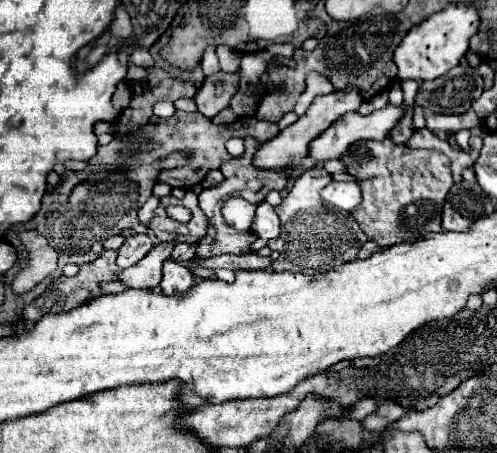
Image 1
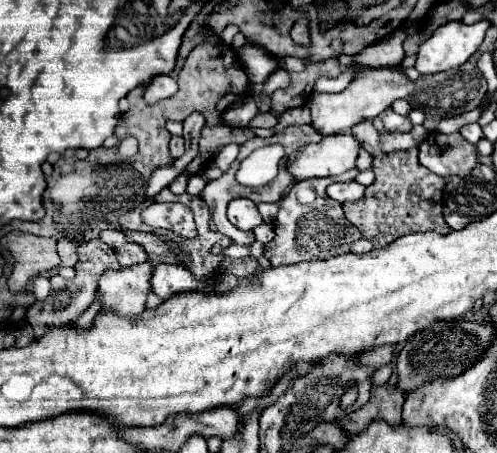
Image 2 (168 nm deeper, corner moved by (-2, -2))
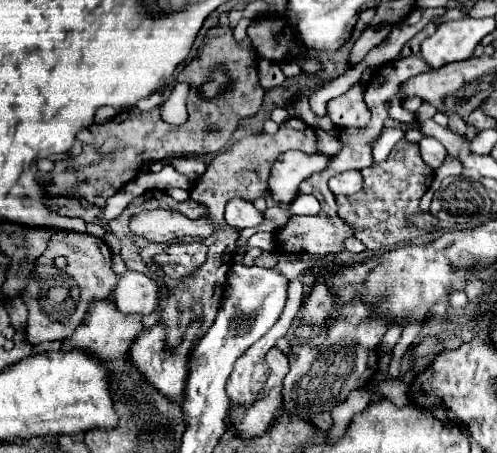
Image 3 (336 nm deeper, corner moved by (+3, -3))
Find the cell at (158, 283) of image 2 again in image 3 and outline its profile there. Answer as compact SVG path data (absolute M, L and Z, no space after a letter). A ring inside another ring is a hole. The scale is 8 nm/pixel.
M126 272L118 280L114 302L124 314L150 314L160 302L160 286L142 272Z

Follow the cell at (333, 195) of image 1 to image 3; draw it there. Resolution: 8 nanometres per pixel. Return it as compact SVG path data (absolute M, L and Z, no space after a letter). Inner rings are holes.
M352 170L352 172L344 172L344 174L338 174L334 178L330 178L330 190L336 194L336 196L350 196L350 194L356 194L358 190L362 190L362 174L358 170Z

